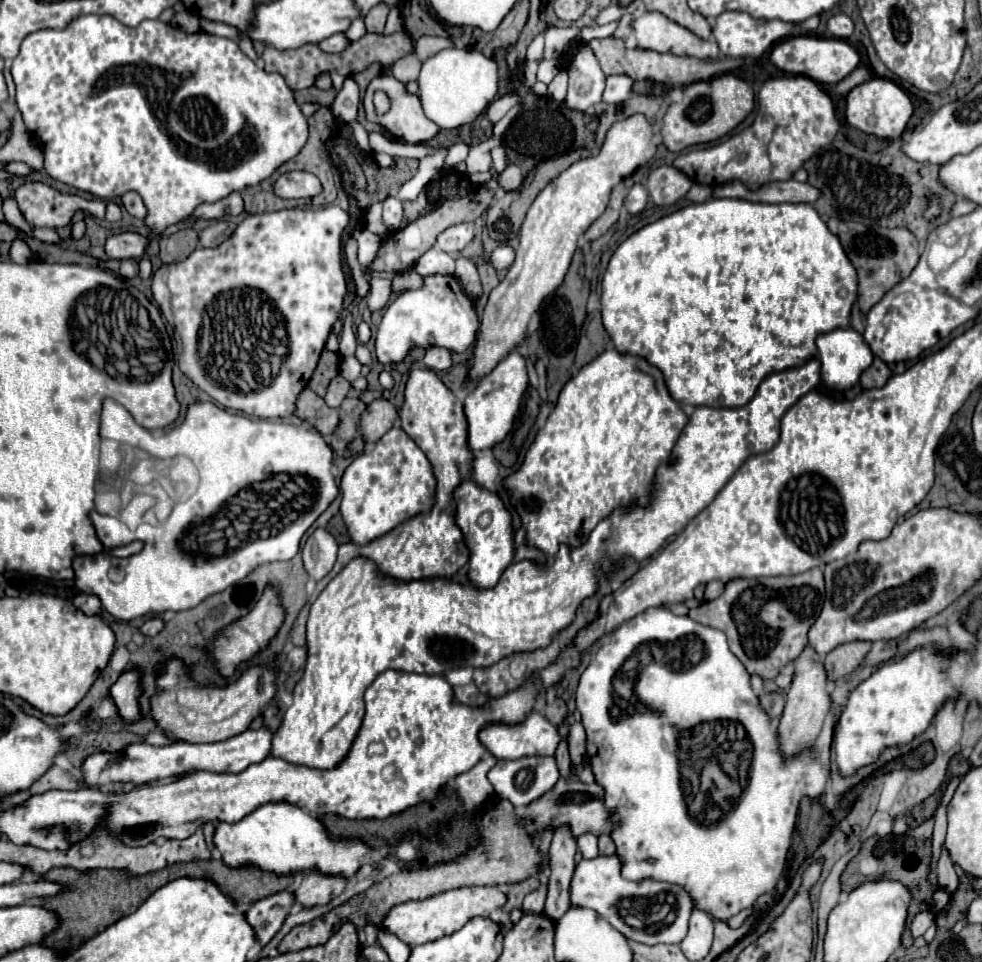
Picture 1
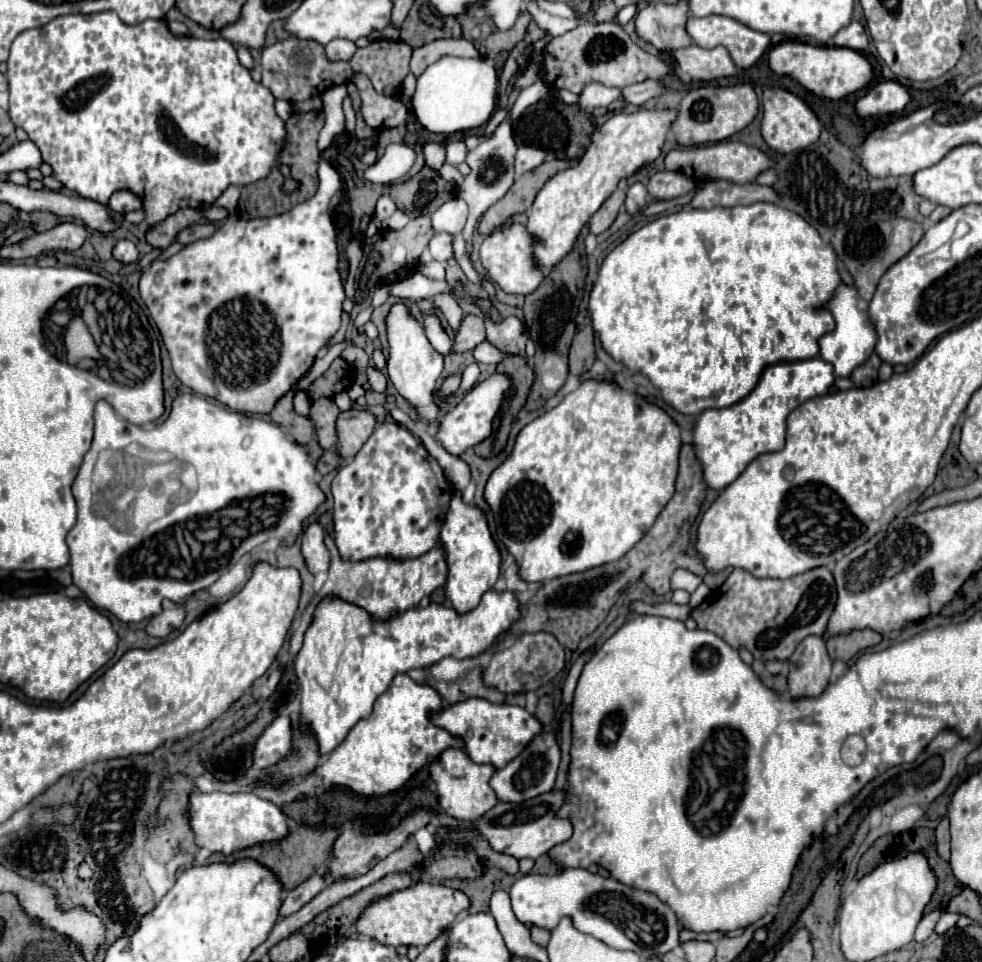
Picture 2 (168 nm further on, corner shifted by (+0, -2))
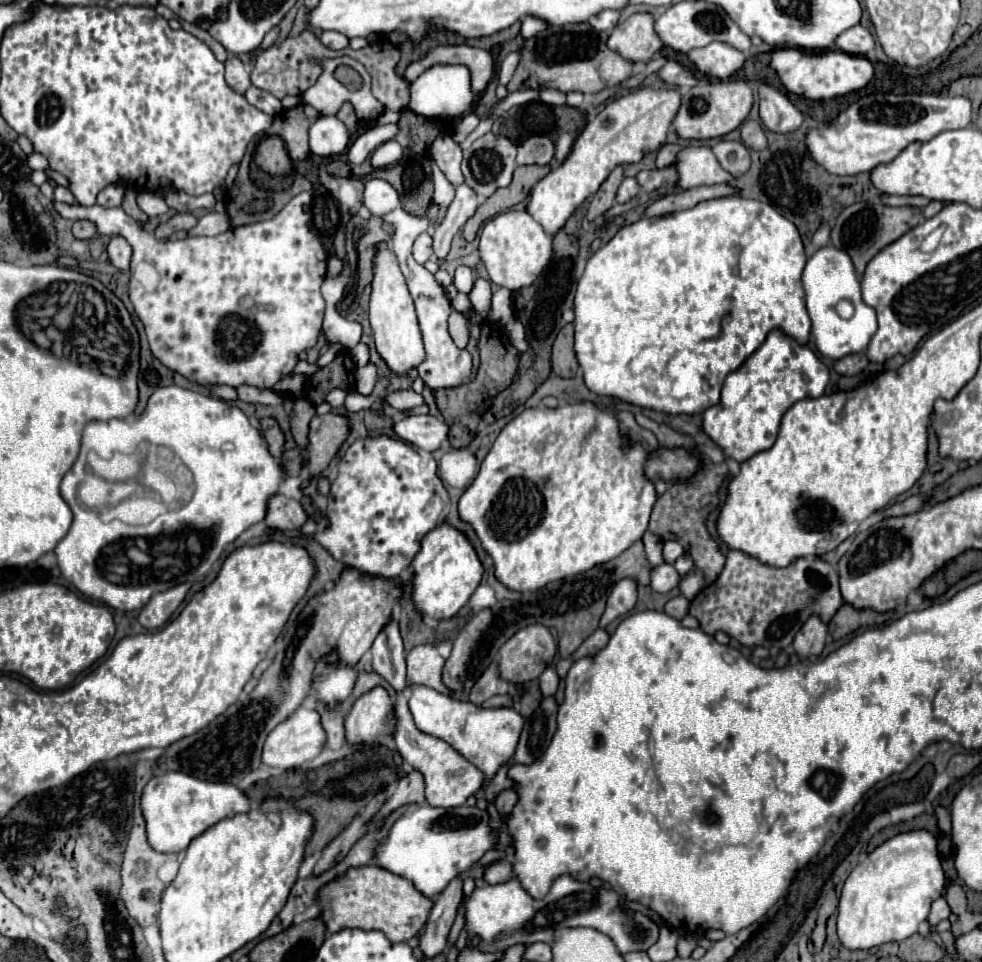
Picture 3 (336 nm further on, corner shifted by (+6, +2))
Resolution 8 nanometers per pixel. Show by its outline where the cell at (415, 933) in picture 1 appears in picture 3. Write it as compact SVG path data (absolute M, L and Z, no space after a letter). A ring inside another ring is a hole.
M364 865L358 869L350 869L344 877L334 879L322 891L318 901L322 903L322 919L326 923L328 933L350 929L364 929L364 931L382 931L390 941L410 941L416 937L432 909L428 897L422 897L410 881L398 877L394 873L386 873L386 869L376 865Z

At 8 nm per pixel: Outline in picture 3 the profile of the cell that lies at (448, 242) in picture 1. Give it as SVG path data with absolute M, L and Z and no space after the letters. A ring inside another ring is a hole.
M422 233L416 243L414 243L414 259L418 263L426 263L432 255L434 255L434 249L432 249L432 235L430 233Z

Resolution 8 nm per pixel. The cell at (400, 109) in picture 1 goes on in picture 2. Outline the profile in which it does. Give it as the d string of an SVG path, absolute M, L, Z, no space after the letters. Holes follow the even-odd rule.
M354 73L350 77L350 83L354 83L360 91L362 97L362 117L366 121L366 125L370 125L372 129L390 129L390 127L398 127L404 121L408 123L410 131L420 131L420 123L416 121L416 117L412 113L408 113L408 109L394 97L384 97L378 95L370 83L370 79L364 73Z

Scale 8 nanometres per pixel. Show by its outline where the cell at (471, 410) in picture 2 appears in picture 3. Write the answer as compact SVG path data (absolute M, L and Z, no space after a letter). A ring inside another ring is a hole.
M412 415L394 425L394 433L424 451L436 451L444 441L448 441L450 427L444 419L434 415Z

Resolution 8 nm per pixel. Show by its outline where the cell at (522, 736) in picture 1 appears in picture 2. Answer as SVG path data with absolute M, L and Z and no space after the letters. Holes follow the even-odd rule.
M464 699L454 705L448 705L442 711L432 713L430 721L446 729L452 737L460 739L464 743L464 753L474 763L490 763L496 769L504 767L508 761L520 755L528 741L532 741L532 737L536 737L536 733L542 731L538 719L530 715L524 707L494 705L484 699Z

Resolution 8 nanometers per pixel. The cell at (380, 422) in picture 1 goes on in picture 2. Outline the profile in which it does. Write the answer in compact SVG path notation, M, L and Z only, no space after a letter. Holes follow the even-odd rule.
M348 409L344 413L338 415L336 419L336 451L340 455L340 459L348 461L352 459L360 447L364 445L364 441L368 441L368 437L374 431L374 415L368 413L366 409Z

